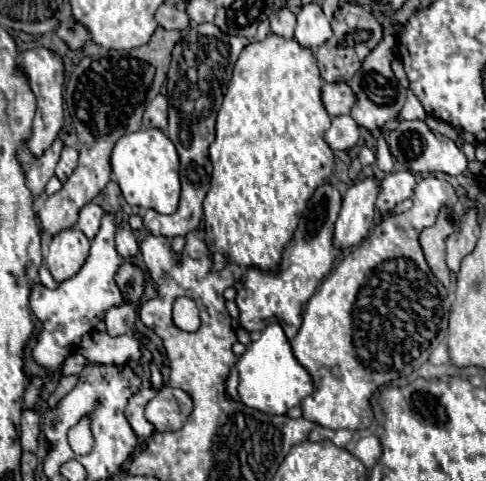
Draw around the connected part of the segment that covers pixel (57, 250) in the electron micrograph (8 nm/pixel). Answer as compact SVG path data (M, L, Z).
M66 229L54 235L46 257L52 277L58 283L74 277L80 271L82 263L88 259L88 253L90 253L90 241L80 229Z

